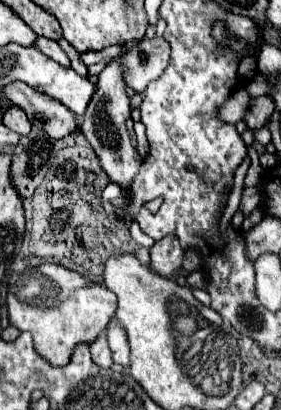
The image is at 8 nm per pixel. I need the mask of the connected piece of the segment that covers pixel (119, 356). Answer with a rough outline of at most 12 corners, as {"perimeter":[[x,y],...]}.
{"perimeter":[[112,319],[108,343],[114,363],[128,367],[128,337]]}

